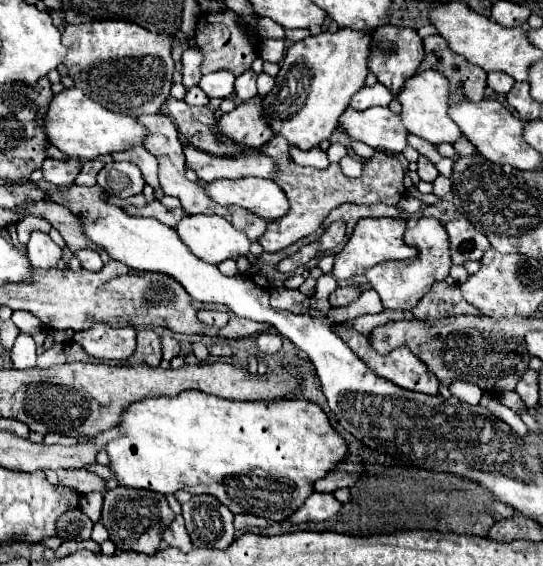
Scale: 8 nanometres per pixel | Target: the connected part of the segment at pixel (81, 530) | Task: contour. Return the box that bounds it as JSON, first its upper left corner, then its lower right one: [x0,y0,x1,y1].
[57,508,93,540]

